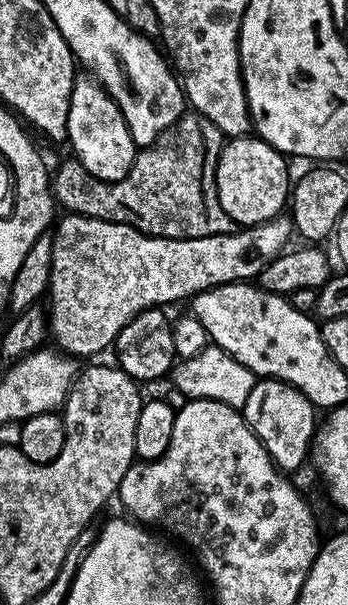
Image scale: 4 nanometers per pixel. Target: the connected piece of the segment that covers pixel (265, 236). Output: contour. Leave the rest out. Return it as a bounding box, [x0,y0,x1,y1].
[49,215,293,359]

